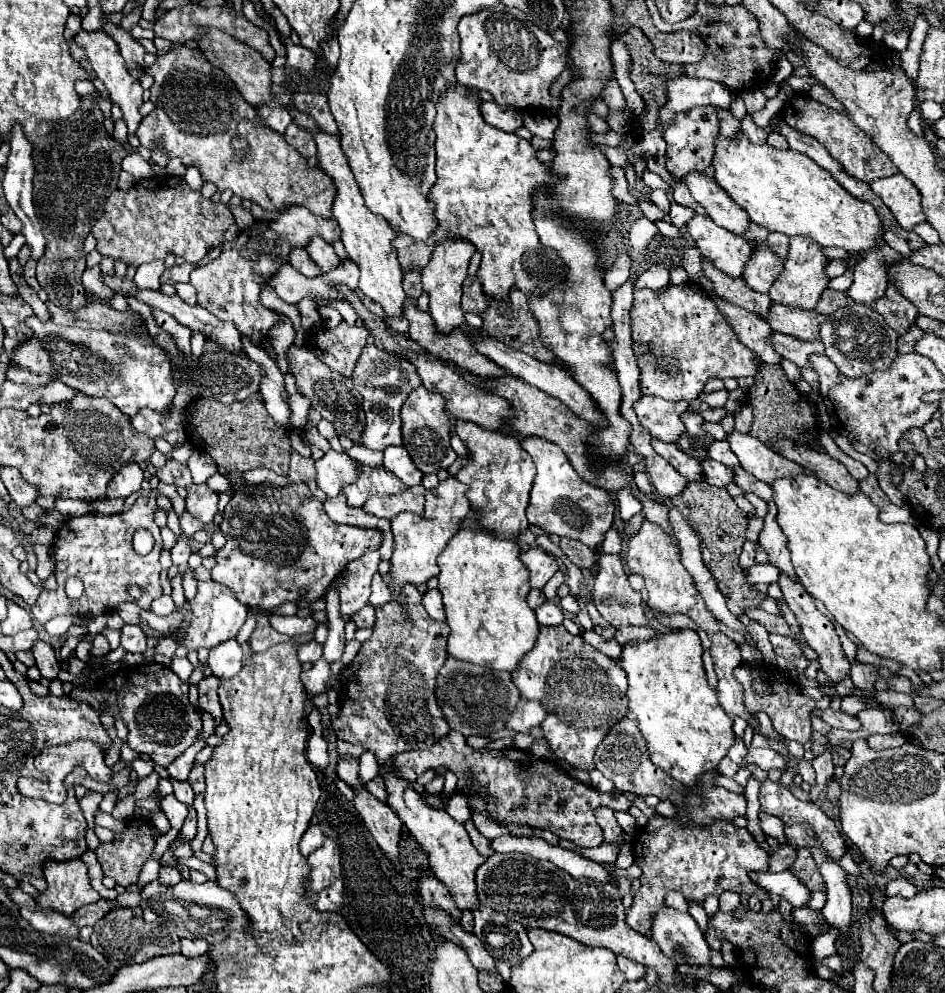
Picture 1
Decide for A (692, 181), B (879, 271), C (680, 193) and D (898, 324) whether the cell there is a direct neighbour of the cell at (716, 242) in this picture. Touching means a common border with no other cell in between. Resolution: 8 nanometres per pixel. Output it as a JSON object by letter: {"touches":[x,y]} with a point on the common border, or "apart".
{"A":{"touches":[723,227]},"B":"apart","C":{"touches":[701,214]},"D":"apart"}

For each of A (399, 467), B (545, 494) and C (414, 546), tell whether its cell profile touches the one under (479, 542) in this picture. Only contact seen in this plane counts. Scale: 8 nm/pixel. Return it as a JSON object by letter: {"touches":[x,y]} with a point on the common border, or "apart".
{"A":"apart","B":"apart","C":{"touches":[443,549]}}

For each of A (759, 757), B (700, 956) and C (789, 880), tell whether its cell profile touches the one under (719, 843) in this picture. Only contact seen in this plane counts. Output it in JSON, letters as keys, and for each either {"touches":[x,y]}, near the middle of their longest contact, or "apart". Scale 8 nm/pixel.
{"A":"apart","B":{"touches":[653,916]},"C":{"touches":[758,884]}}

